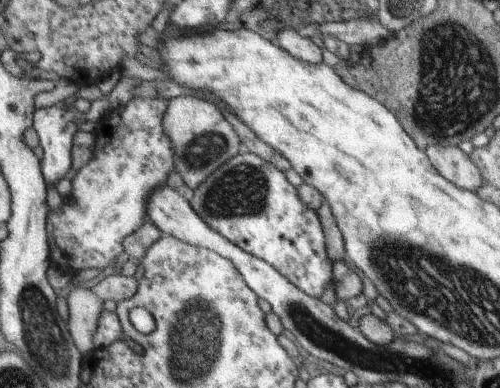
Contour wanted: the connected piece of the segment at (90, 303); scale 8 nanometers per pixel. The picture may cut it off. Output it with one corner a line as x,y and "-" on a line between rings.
78,287
66,299
69,331
78,350
86,356
96,350
94,339
104,310
104,301
91,289

